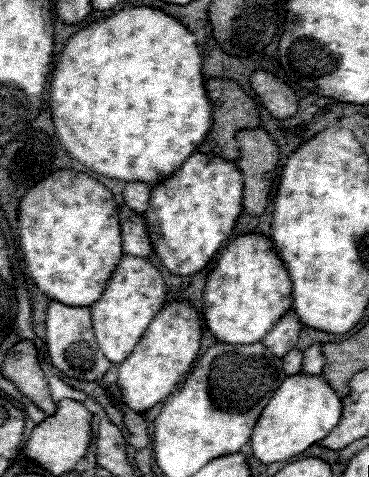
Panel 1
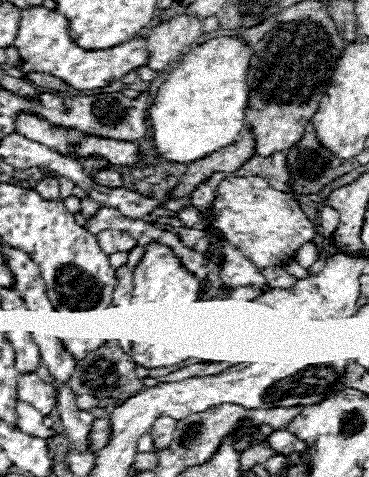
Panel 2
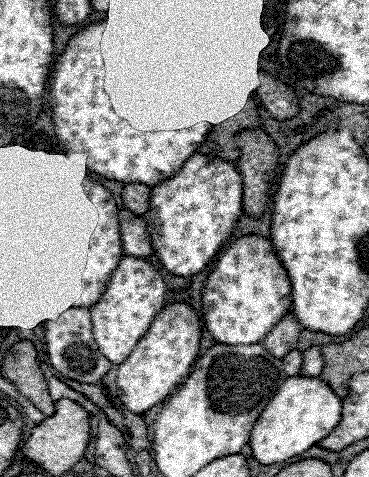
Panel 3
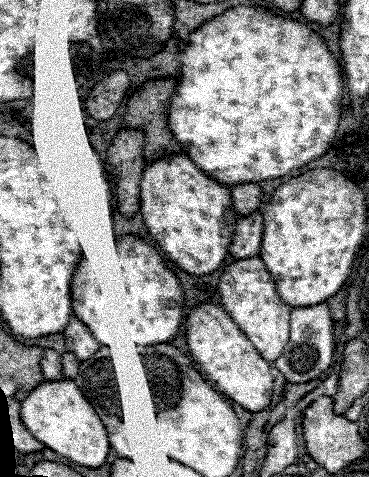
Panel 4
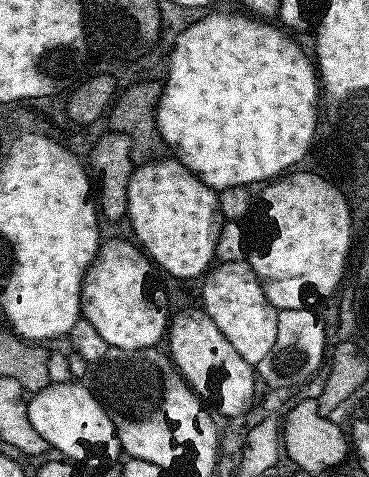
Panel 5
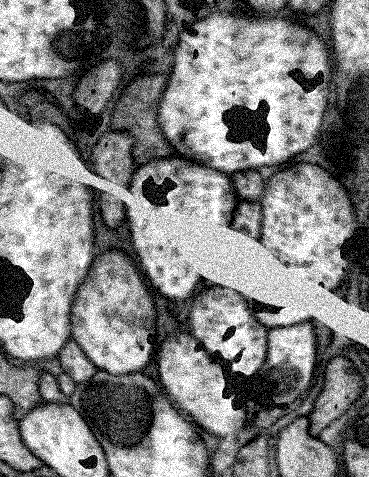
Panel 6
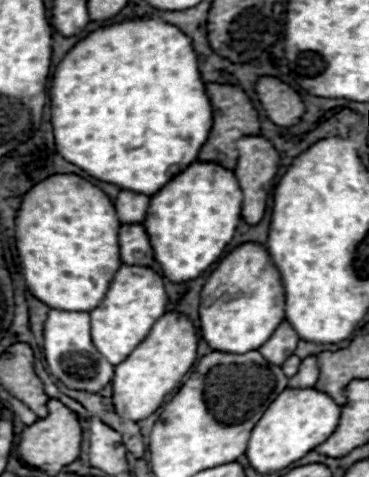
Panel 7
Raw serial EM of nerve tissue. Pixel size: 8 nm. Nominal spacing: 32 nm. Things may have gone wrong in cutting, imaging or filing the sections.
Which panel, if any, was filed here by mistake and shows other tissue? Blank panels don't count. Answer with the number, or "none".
2

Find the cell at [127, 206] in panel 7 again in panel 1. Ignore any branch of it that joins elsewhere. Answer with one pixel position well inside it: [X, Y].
[135, 194]

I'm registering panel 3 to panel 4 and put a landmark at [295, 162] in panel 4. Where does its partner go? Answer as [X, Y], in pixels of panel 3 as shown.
[92, 165]

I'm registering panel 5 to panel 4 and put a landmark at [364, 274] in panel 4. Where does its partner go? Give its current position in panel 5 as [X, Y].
[356, 275]

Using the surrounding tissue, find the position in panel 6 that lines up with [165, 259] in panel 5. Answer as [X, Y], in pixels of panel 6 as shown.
[156, 274]

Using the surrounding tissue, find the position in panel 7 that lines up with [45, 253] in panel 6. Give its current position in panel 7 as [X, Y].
[313, 236]

